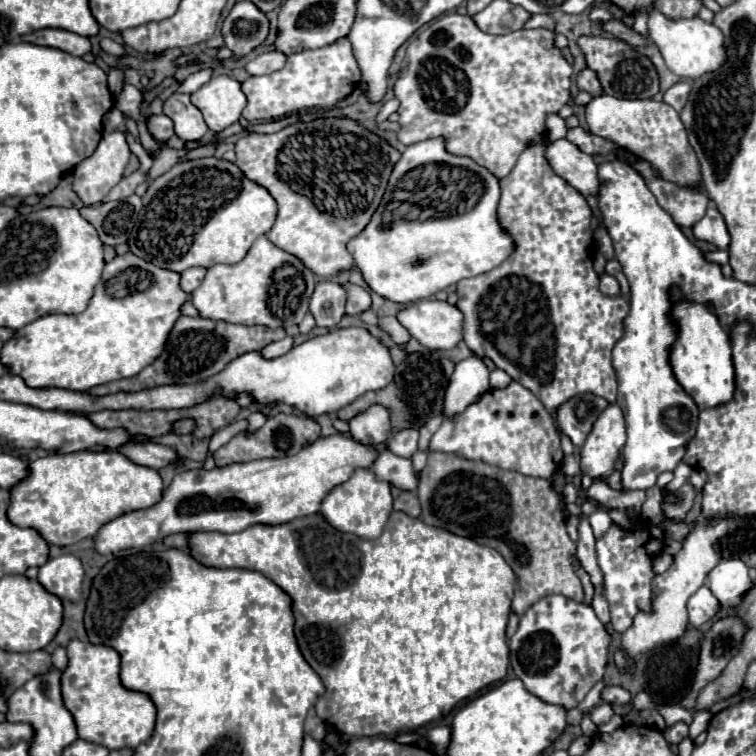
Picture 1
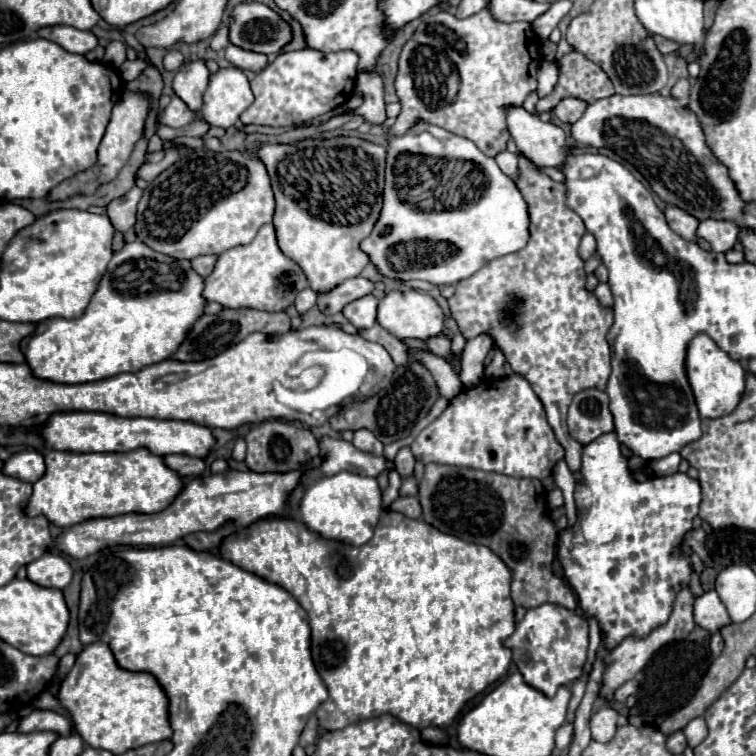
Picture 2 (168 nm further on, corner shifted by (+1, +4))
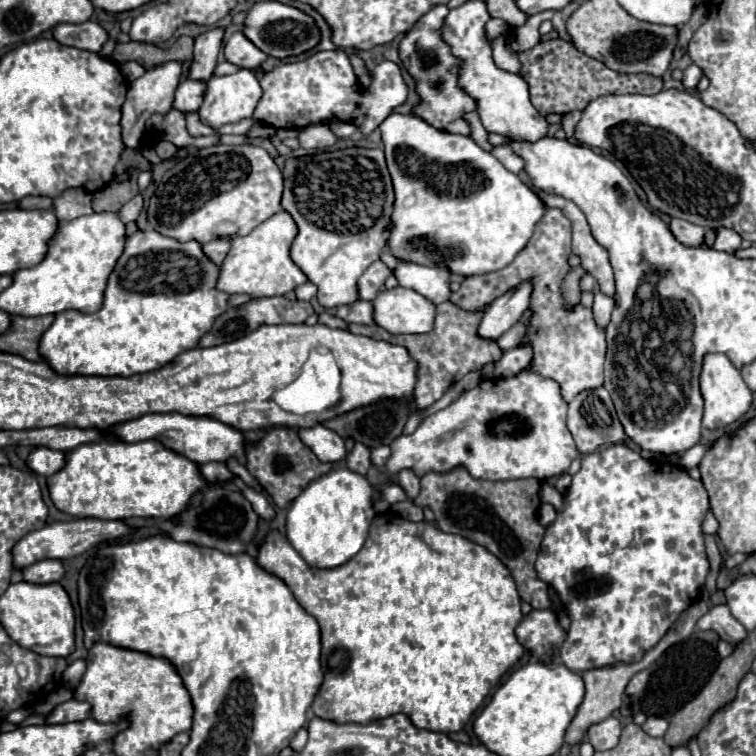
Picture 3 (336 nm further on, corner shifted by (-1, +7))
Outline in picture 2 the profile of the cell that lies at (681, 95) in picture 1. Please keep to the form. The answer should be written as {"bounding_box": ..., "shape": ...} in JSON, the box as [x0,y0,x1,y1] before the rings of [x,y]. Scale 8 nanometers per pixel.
{"bounding_box":[672,78,690,100],"shape":[[[680,78],[672,88],[672,96],[678,100],[684,100],[688,96],[688,92],[690,92],[690,80],[688,78]]]}

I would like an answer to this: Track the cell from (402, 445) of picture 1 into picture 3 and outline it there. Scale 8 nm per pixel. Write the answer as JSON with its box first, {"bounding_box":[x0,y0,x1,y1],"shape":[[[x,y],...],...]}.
{"bounding_box":[398,471,420,499],"shape":[[[400,471],[398,473],[398,485],[408,493],[410,499],[418,497],[420,479],[418,479],[418,475],[414,475],[414,471]]]}

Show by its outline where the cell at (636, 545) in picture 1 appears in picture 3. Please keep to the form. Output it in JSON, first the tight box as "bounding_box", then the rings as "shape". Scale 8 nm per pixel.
{"bounding_box":[536,445,710,671],"shape":[[[612,445],[604,451],[600,451],[598,455],[584,455],[582,457],[582,467],[580,471],[572,477],[572,485],[564,497],[564,511],[556,515],[556,521],[552,525],[548,525],[538,559],[536,559],[536,571],[538,577],[546,583],[550,583],[556,593],[560,595],[562,605],[566,607],[568,615],[570,615],[570,629],[568,629],[568,639],[562,647],[562,663],[572,669],[572,671],[586,671],[586,669],[596,669],[596,667],[606,667],[606,665],[614,665],[618,661],[638,661],[642,659],[642,655],[652,649],[660,637],[672,627],[672,623],[678,619],[678,615],[698,597],[700,587],[706,581],[706,575],[710,571],[708,559],[706,559],[706,551],[704,551],[704,535],[702,535],[702,519],[706,515],[706,511],[710,509],[708,505],[708,493],[704,489],[704,485],[696,479],[692,479],[682,467],[672,463],[672,469],[668,463],[650,463],[646,459],[642,459],[640,455],[634,455],[632,449],[624,447],[624,445]]]}

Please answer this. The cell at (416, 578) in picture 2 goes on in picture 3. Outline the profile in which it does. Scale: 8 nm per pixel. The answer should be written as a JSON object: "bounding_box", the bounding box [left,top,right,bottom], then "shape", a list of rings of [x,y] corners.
{"bounding_box":[256,513,524,733],"shape":[[[382,513],[374,519],[374,523],[370,527],[370,537],[366,539],[362,551],[356,553],[348,563],[334,567],[334,569],[310,567],[300,557],[300,553],[290,545],[286,535],[282,535],[278,529],[272,529],[264,537],[264,541],[258,545],[256,563],[264,571],[280,577],[290,587],[296,601],[310,615],[314,615],[320,625],[320,635],[322,635],[320,661],[322,661],[322,671],[324,671],[324,683],[312,703],[312,713],[320,719],[326,719],[332,723],[370,723],[374,719],[384,719],[394,713],[404,713],[420,729],[430,729],[430,731],[438,731],[438,733],[460,731],[466,725],[466,721],[472,717],[472,713],[482,705],[486,695],[498,685],[502,675],[512,669],[524,653],[522,645],[518,643],[518,639],[514,635],[514,629],[522,619],[520,597],[516,591],[516,583],[514,583],[510,571],[506,569],[506,565],[496,555],[490,555],[490,551],[486,551],[484,547],[478,547],[478,543],[470,543],[470,539],[466,539],[462,535],[442,533],[434,523],[426,523],[426,521],[412,523],[394,513]]]}

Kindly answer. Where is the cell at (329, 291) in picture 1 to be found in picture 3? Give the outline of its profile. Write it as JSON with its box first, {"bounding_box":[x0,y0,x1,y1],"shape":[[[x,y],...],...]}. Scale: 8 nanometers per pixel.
{"bounding_box":[358,261,392,301],"shape":[[[382,261],[372,263],[364,271],[364,275],[358,279],[358,295],[360,295],[360,299],[372,301],[378,295],[378,291],[382,289],[388,275],[392,275],[392,271]]]}

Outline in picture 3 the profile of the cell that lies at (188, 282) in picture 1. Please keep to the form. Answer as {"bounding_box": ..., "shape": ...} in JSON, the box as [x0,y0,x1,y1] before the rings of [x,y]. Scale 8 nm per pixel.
{"bounding_box":[202,239,230,265],"shape":[[[214,239],[210,243],[204,243],[202,245],[202,251],[204,251],[204,255],[212,263],[218,263],[220,265],[224,261],[224,257],[228,255],[228,251],[230,251],[230,241],[226,241],[226,239]]]}

